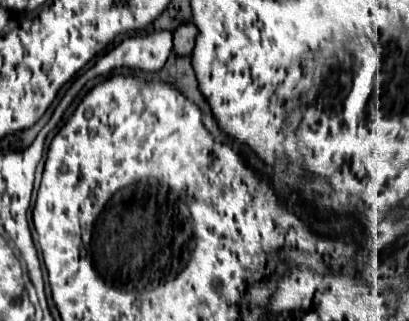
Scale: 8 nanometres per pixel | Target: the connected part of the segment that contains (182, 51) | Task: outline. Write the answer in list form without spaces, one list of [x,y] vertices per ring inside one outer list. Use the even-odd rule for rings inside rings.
[[[189,22],[189,24],[181,24],[175,32],[173,32],[173,52],[177,56],[189,56],[195,48],[195,38],[197,38],[197,28]]]

